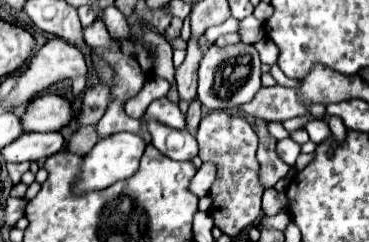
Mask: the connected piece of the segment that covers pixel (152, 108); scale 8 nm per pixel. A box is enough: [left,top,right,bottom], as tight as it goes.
[142,98,186,128]

